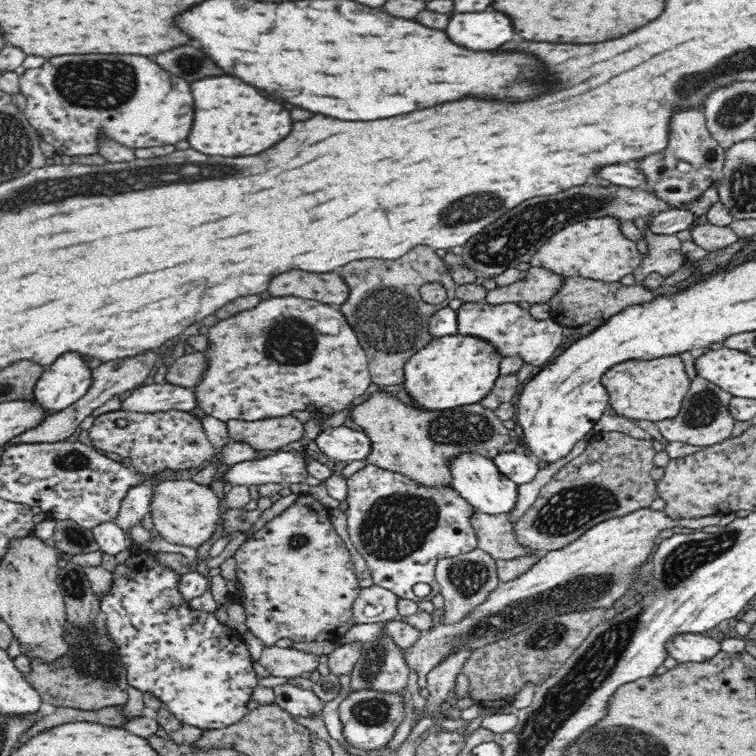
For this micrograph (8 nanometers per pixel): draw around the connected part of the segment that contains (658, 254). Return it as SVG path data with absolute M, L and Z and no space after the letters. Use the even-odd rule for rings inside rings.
M647 228L644 238L647 253L641 258L640 266L633 270L636 282L642 282L652 272L658 272L665 278L686 262L680 251L682 241L676 235L654 234Z

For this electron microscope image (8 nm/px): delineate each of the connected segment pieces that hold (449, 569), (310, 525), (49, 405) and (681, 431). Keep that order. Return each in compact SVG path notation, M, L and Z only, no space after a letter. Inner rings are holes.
M479 548L452 558L441 558L436 564L435 576L441 596L444 598L444 621L449 624L458 622L457 620L460 620L468 611L482 604L486 596L500 584L496 561Z
M300 497L291 506L286 508L283 512L274 516L265 526L248 537L239 548L235 551L233 556L236 559L236 582L240 584L239 597L241 606L244 609L244 616L246 618L246 631L249 631L256 638L262 641L266 646L275 645L280 638L290 638L296 643L298 642L314 642L314 641L333 641L339 643L340 639L352 626L354 625L352 608L356 596L360 594L360 584L355 574L354 562L352 556L344 543L344 540L338 535L334 529L334 525L330 523L329 509L322 505L319 501L304 499Z
M66 352L52 362L36 383L38 403L50 414L68 408L80 400L92 384L92 370L78 352Z
M696 376L691 380L688 394L683 398L680 410L674 418L658 421L657 428L669 442L682 442L692 446L710 447L724 439L730 438L734 419L729 413L731 394L724 392L719 386Z

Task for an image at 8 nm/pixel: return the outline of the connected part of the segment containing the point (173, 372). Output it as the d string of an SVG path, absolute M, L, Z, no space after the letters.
M202 351L185 354L167 366L164 382L182 388L191 388L200 380L204 369L205 359Z

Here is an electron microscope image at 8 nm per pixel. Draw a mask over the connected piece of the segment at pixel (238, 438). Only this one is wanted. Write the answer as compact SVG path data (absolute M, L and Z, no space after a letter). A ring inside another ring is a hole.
M266 418L256 422L227 420L227 436L230 442L245 442L257 452L260 450L278 451L290 442L298 441L304 434L303 424L296 418Z

